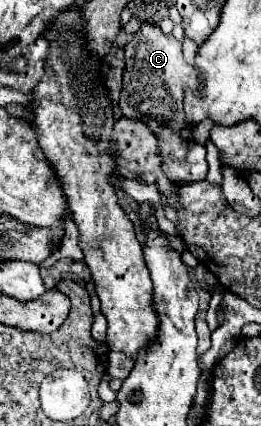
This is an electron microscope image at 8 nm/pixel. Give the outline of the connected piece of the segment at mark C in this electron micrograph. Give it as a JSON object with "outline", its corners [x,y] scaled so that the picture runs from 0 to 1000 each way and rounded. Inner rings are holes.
{"outline":[[[540,54],[510,92],[479,106],[479,167],[456,251],[479,275],[540,275],[579,308],[655,298],[663,308],[724,303],[701,265],[701,200],[747,209],[762,195],[755,167],[701,138],[693,101],[663,82],[632,82],[609,59]]]}

